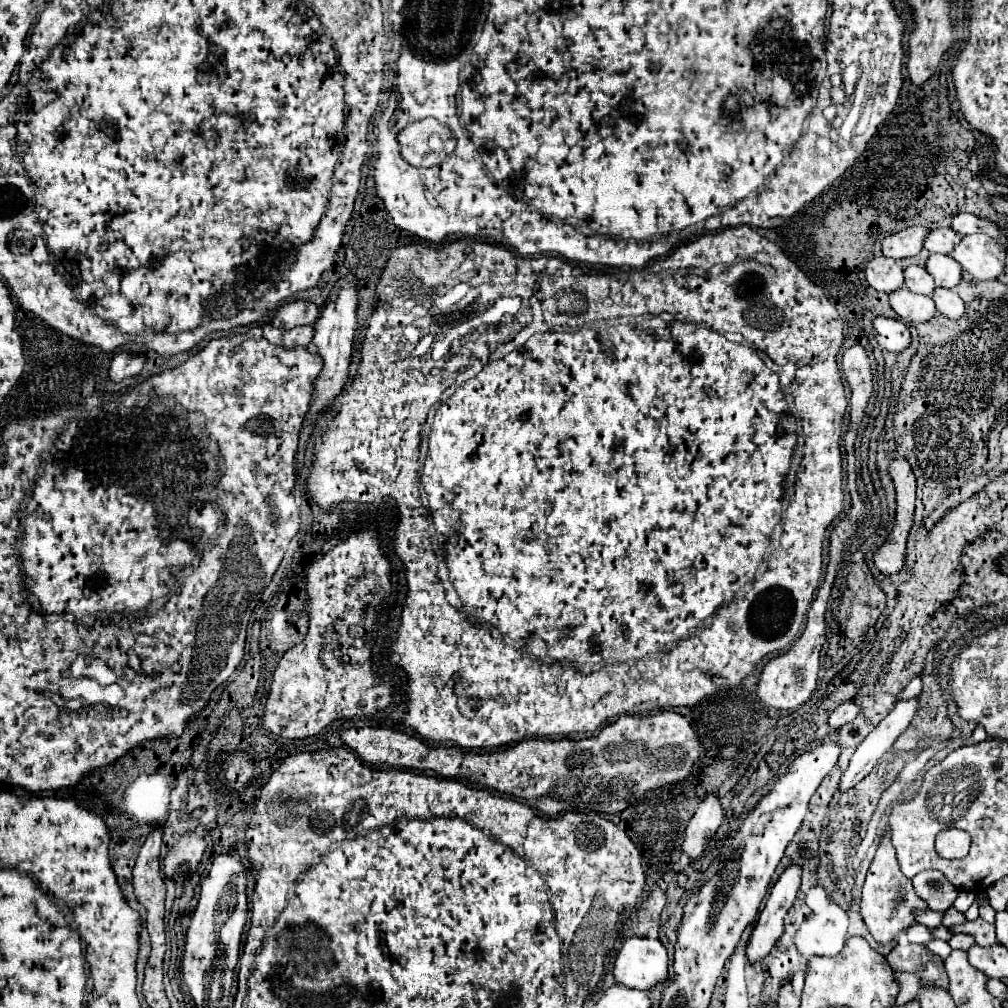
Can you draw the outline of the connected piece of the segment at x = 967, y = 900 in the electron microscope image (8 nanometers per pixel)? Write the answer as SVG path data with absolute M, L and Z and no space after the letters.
M960 891L958 897L956 897L956 901L954 901L954 907L956 907L960 913L964 913L964 911L968 911L968 907L974 903L974 899L976 899L976 893Z

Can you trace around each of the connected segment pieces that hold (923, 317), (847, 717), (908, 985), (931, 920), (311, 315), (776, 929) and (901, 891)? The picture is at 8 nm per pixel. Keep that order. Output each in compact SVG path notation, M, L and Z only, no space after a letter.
M900 287L898 291L892 291L888 297L890 297L890 307L902 321L924 323L936 315L934 301L928 295L918 295L906 287Z
M846 701L846 703L838 705L838 707L828 715L828 725L834 727L834 729L836 729L836 727L842 727L844 723L852 721L852 719L858 715L858 711L860 711L860 707L858 707L856 703Z
M894 973L894 977L896 977L898 987L900 987L900 993L898 993L898 999L896 999L896 1005L906 1005L908 1001L916 999L918 989L920 989L920 983L918 983L916 973Z
M916 911L916 919L918 923L926 925L926 927L938 927L942 923L942 913L940 911Z
M292 301L275 310L272 325L278 329L294 329L298 325L312 325L318 319L318 307L310 301Z
M792 863L778 877L774 887L770 889L766 907L758 915L758 921L748 939L748 961L756 963L764 959L770 949L776 945L784 931L784 915L792 907L802 879L802 865Z
M886 829L884 835L882 835L882 841L878 845L876 857L872 859L872 865L868 869L864 887L862 887L860 913L864 917L864 923L866 923L868 931L874 935L874 939L880 941L880 943L888 943L900 931L904 931L908 925L916 923L914 915L912 915L912 909L926 909L926 903L914 893L912 881L902 875L902 871L898 867L894 845L890 841L890 829Z

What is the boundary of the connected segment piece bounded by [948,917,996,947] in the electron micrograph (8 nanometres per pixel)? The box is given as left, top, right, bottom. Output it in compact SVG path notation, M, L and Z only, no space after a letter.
M976 919L972 923L962 923L962 925L952 925L948 927L950 933L966 933L966 935L972 935L976 939L978 945L982 947L990 947L996 943L996 935L994 935L994 925L986 923L984 919Z

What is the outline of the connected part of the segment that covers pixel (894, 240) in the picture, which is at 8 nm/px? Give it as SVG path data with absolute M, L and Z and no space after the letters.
M914 225L914 227L908 227L900 233L894 233L894 235L888 235L884 241L882 241L882 253L886 257L892 257L892 259L906 259L906 257L914 257L920 253L922 249L922 241L926 237L926 229L920 227L920 225Z

